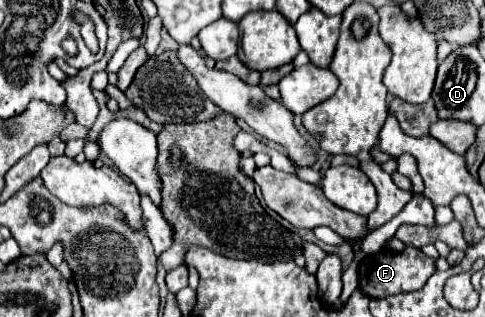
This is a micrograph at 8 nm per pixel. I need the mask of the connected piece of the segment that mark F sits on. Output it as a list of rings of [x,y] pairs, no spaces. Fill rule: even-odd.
[[[406,247],[400,253],[392,253],[392,251],[384,249],[380,253],[374,253],[374,255],[362,259],[358,285],[370,297],[388,297],[388,295],[396,295],[396,293],[408,293],[408,291],[422,289],[432,273],[434,273],[434,259],[426,257],[420,249]]]

